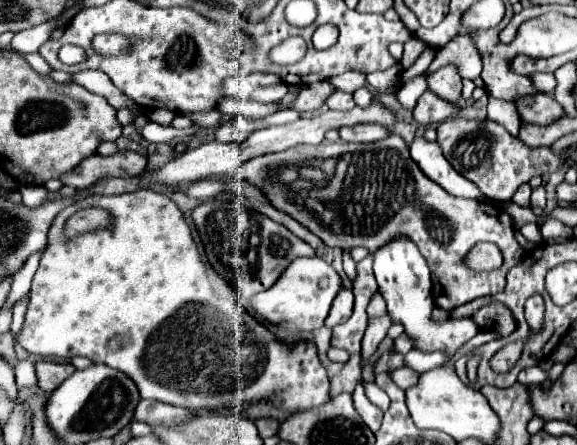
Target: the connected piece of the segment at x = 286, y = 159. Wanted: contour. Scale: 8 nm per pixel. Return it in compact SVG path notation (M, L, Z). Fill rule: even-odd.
M392 134L370 144L322 142L320 148L324 148L324 144L328 144L328 152L324 154L318 154L314 146L296 146L284 152L252 158L226 176L226 180L246 180L264 192L276 210L292 216L330 248L344 250L364 246L370 250L370 256L360 262L358 274L364 280L354 280L354 314L348 322L332 330L332 346L344 348L350 354L360 352L360 342L368 328L366 306L372 296L378 294L378 284L372 272L374 252L400 236L410 238L426 258L438 308L450 312L468 300L494 296L504 290L506 272L512 264L524 258L524 248L520 248L514 238L510 216L498 204L456 198L444 192L438 184L432 184L410 158L410 150L400 136ZM478 242L492 242L500 248L504 256L500 268L476 272L466 266L466 256Z

